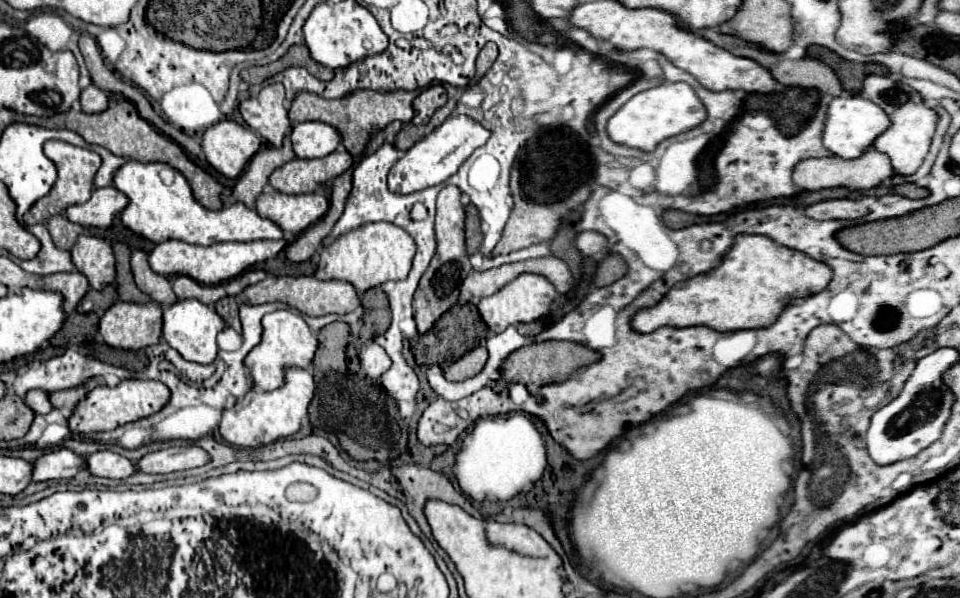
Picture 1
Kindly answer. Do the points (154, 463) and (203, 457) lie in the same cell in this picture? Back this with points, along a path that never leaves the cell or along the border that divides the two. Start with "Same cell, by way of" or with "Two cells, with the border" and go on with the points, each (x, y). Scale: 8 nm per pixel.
Same cell, by way of (177, 462)

